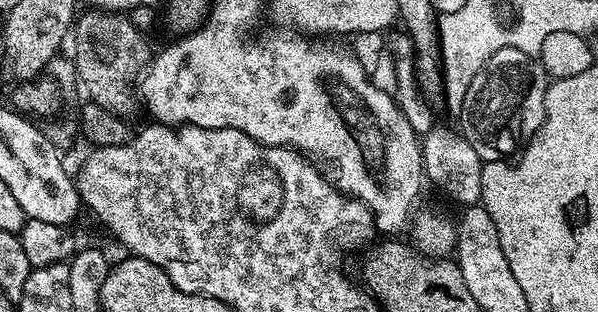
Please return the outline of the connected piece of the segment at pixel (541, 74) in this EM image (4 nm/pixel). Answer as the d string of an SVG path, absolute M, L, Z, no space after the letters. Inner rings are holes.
M503 47L489 56L473 77L457 115L458 129L463 138L473 144L473 152L477 152L482 162L510 159L520 147L531 141L543 122L548 85L549 75L543 65L515 47Z

